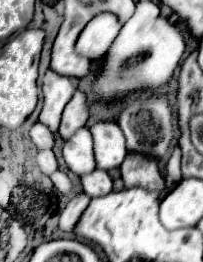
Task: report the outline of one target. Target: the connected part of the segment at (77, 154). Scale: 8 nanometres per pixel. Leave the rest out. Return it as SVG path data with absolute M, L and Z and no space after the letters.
M86 127L78 129L64 145L62 149L64 161L68 169L76 175L86 175L96 169L94 153L92 153L92 135Z

